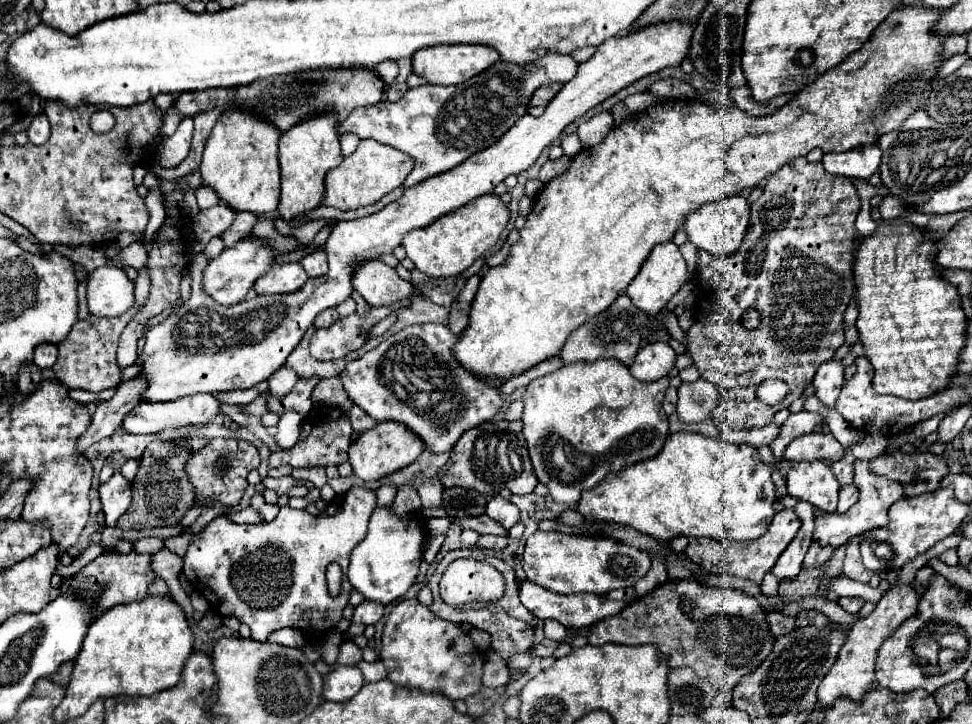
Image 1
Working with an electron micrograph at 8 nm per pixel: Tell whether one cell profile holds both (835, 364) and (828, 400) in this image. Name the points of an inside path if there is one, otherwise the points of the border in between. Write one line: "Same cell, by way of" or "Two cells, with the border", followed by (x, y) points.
Same cell, by way of (829, 394)

